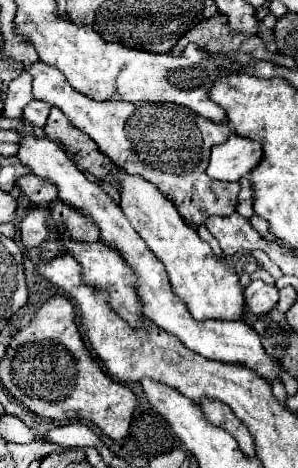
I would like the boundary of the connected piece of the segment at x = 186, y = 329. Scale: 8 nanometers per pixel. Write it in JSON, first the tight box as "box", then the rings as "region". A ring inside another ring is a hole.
{"box":[17,134,279,380],"region":[[[21,134],[17,160],[21,164],[25,164],[33,174],[57,184],[59,200],[65,200],[67,204],[73,204],[75,208],[87,212],[95,220],[95,224],[99,226],[101,240],[111,244],[113,248],[117,248],[125,256],[125,260],[135,268],[135,272],[139,276],[139,298],[143,302],[145,316],[151,322],[155,322],[165,332],[177,336],[189,350],[193,350],[193,352],[197,352],[205,358],[245,364],[247,368],[255,370],[259,376],[263,376],[267,380],[279,378],[279,362],[273,360],[261,348],[259,336],[257,336],[257,332],[253,332],[253,328],[249,324],[245,324],[241,320],[235,320],[235,322],[225,322],[225,320],[221,320],[221,322],[219,320],[197,322],[197,320],[193,320],[187,306],[181,304],[181,300],[171,292],[171,286],[169,286],[167,272],[165,272],[163,264],[151,254],[151,250],[145,246],[145,242],[137,236],[137,232],[133,230],[133,226],[129,224],[129,220],[125,218],[121,208],[99,188],[99,184],[89,182],[79,172],[77,164],[67,156],[67,152],[57,142],[53,142],[49,138],[39,138],[39,136],[33,136],[33,134]]]}

